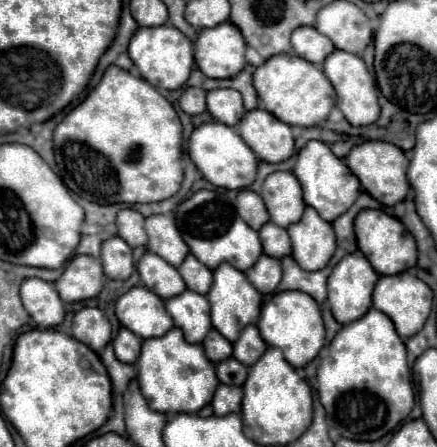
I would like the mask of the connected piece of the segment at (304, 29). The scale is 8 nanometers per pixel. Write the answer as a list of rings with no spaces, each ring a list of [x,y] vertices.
[[[301,26],[291,34],[291,46],[297,56],[311,64],[323,64],[323,60],[335,50],[331,40],[317,32],[313,26]]]

